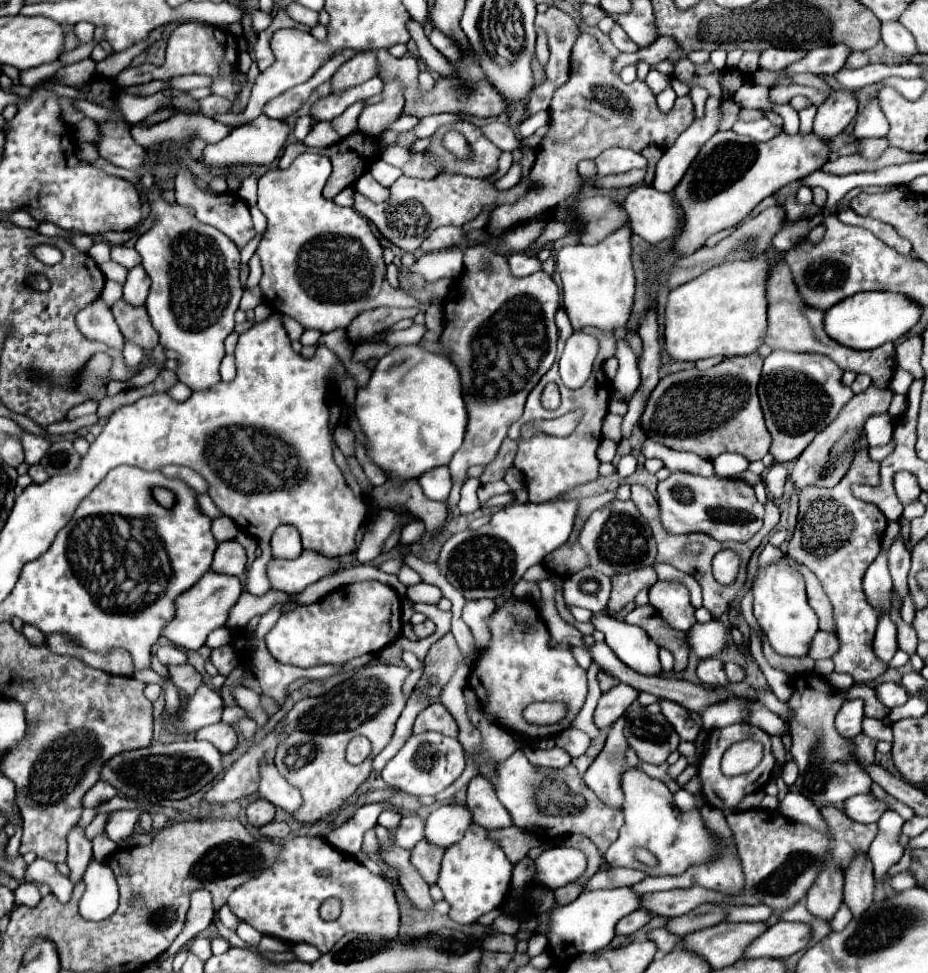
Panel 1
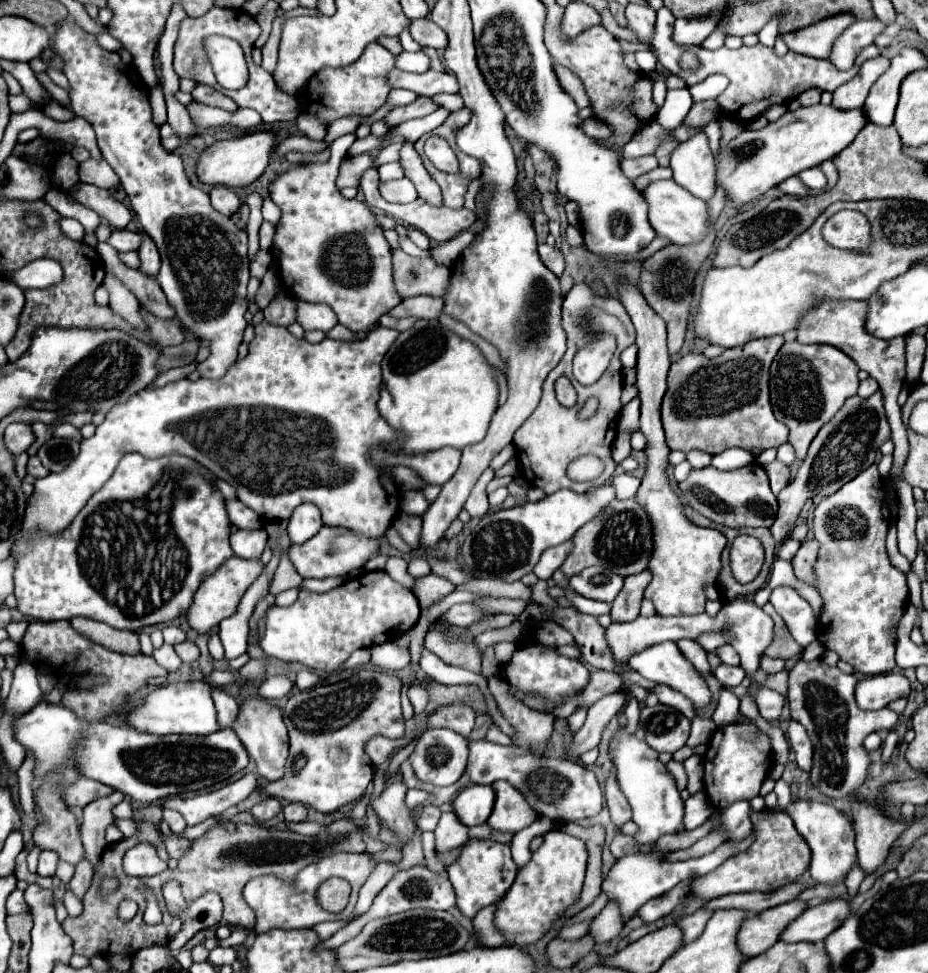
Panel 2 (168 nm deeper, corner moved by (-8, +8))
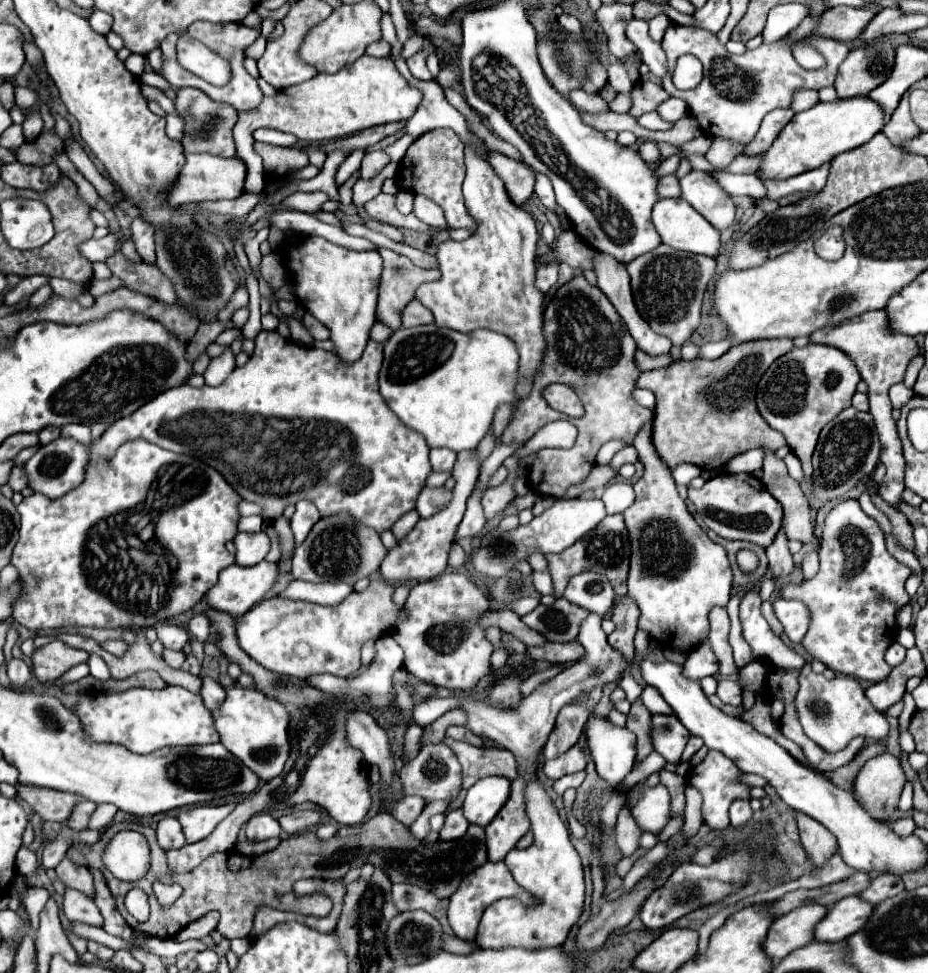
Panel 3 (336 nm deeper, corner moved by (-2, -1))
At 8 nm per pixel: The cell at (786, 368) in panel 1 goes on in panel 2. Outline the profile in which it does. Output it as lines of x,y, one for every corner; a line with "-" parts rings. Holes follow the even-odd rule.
796,340
786,342
780,348
770,368
770,402
776,420
784,422
790,428
788,442
794,446
798,460
804,460
808,446
818,434
818,430
842,408
846,398
856,394
856,390
858,390
858,366
840,348
830,344
800,344

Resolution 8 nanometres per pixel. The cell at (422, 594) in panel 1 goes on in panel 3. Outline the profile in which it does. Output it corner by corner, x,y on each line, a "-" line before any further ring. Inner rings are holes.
442,573
410,589
406,599
408,619
394,629
392,637
404,649
404,667
416,679
446,687
456,693
470,693
490,673
492,645
478,625
478,615
488,609
488,597
464,573

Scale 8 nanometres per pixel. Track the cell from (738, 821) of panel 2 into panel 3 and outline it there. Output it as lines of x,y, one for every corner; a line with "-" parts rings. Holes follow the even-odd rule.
734,801
734,805
730,807
730,825
736,827
736,829
740,829
750,819
752,819
752,809
750,809
748,801

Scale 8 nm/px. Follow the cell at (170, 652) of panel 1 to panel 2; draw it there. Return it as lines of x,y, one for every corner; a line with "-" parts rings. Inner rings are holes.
166,626
164,628
164,642
168,642
168,644
180,644
180,642
184,642
186,640
186,634
184,634
184,630
180,630
180,628
176,628
176,626

